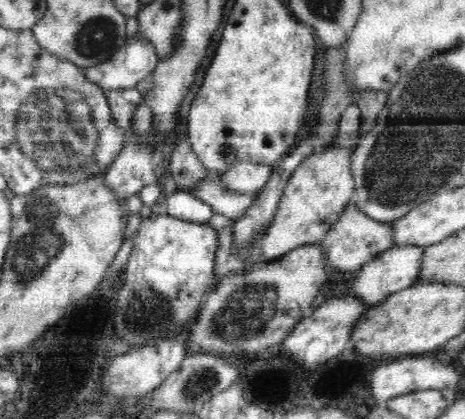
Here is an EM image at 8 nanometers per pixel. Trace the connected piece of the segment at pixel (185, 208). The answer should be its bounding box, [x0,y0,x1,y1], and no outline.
[167,189,214,223]

